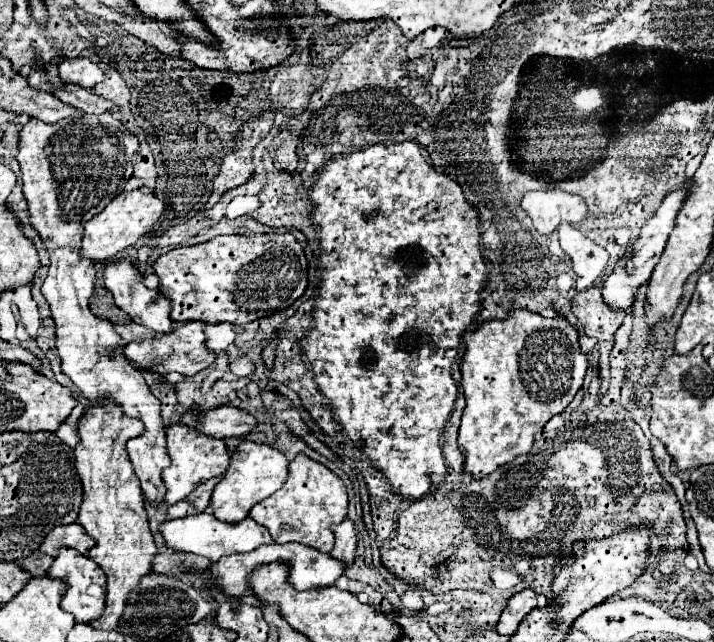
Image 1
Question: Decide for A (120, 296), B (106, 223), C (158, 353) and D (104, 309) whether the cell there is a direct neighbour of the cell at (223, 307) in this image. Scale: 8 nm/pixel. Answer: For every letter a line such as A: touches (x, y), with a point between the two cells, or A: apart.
A: touches (170, 305)
B: apart
C: touches (191, 320)
D: apart

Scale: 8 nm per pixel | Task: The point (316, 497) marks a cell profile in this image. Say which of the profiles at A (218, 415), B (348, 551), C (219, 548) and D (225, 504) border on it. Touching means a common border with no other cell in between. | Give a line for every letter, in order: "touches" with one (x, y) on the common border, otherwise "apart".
A: apart
B: touches (333, 533)
C: touches (263, 527)
D: touches (274, 491)

